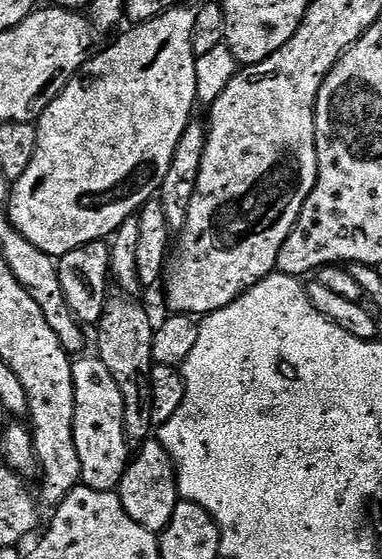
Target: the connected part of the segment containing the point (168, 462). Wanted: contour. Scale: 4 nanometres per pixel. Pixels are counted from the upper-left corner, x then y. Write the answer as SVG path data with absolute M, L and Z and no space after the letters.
M148 440L138 447L139 455L132 457L127 464L127 471L119 481L117 493L125 512L156 536L163 533L169 520L173 520L173 512L180 502L179 486L175 483L175 462L169 452L158 440Z

